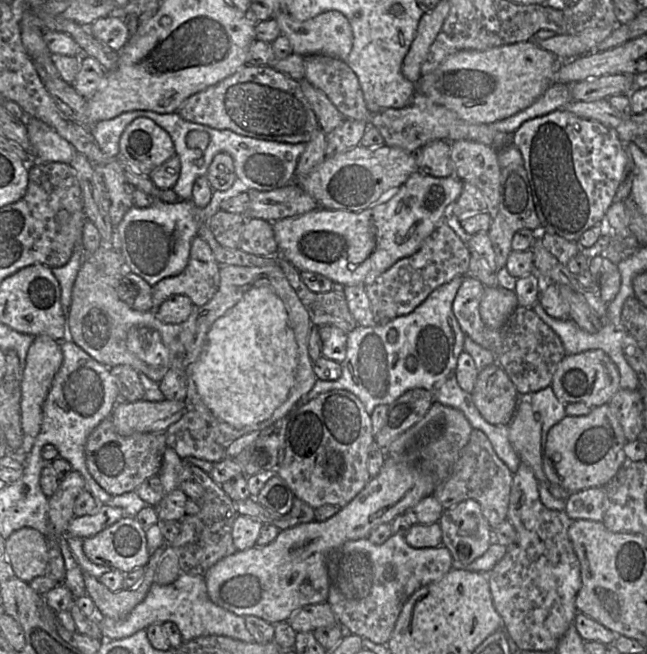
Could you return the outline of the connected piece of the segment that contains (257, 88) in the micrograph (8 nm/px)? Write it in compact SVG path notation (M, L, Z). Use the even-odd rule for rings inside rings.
M243 66L234 74L228 76L227 78L221 80L220 82L207 87L206 89L197 92L187 99L185 99L179 108L176 111L183 119L208 126L213 129L217 130L231 130L234 133L239 135L261 139L261 140L268 140L268 141L276 141L282 143L290 143L290 144L297 144L297 143L306 143L310 140L312 133L319 128L319 123L317 117L308 102L307 98L302 92L300 83L289 76L285 75L282 72L279 72L272 67L265 67L265 66Z

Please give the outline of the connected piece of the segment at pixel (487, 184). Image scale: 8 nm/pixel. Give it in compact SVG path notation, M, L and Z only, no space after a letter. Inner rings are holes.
M459 140L450 143L454 175L463 183L476 186L484 195L493 218L500 200L501 167L497 150L480 142Z

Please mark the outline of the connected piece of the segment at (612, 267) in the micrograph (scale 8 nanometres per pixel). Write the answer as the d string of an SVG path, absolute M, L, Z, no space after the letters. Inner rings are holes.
M599 255L590 260L589 270L597 284L599 297L608 304L620 289L621 276L618 266Z

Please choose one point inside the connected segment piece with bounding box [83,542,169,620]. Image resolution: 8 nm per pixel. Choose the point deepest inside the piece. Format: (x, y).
(117, 605)

